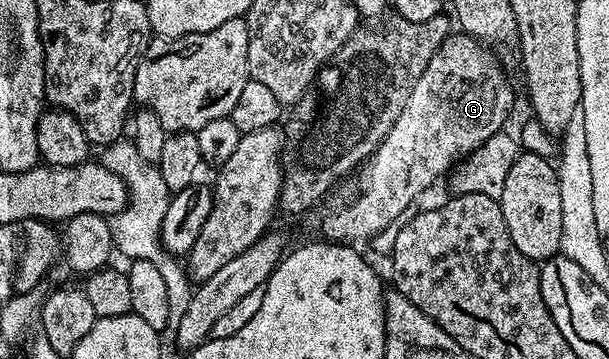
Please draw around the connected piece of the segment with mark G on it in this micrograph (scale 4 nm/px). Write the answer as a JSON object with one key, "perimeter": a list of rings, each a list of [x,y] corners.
{"perimeter":[[[453,32],[443,41],[441,48],[437,48],[433,60],[429,60],[425,72],[415,82],[407,106],[401,108],[401,116],[397,116],[383,143],[362,167],[363,183],[359,186],[359,195],[344,210],[324,216],[324,239],[340,244],[366,243],[387,226],[402,219],[412,209],[411,201],[418,194],[425,193],[444,173],[443,178],[455,166],[453,164],[459,157],[462,159],[472,155],[483,142],[507,126],[507,117],[515,106],[515,90],[510,80],[503,75],[501,67],[483,62],[483,51],[484,44],[464,32]]]}

